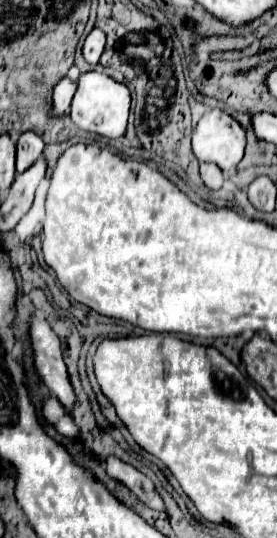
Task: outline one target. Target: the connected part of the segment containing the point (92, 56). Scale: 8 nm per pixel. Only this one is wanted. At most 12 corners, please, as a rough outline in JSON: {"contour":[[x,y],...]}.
{"contour":[[92,29],[82,49],[84,59],[96,65],[106,47],[106,33]]}

